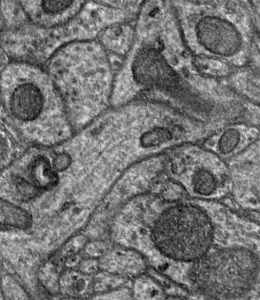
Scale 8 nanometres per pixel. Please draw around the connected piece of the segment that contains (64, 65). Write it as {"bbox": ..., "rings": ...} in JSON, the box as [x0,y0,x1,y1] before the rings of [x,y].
{"bbox":[45,39,115,133],"rings":[[[97,39],[62,46],[52,55],[45,69],[64,100],[67,118],[75,133],[110,107],[115,73],[110,68],[108,52]]]}

